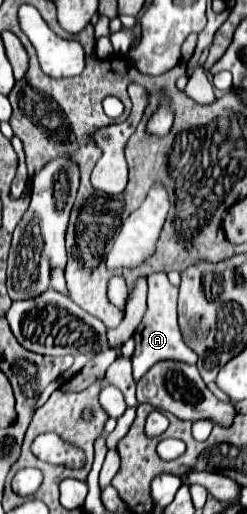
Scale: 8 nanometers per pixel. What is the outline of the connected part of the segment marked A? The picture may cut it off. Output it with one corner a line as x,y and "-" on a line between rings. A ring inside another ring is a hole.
154,273
148,277
148,309
140,327
136,329
136,349
132,355
132,375
138,383
148,369
160,361
184,361
188,365
196,363
196,353
182,341
178,321
176,321
176,301
178,289
170,285
166,273

